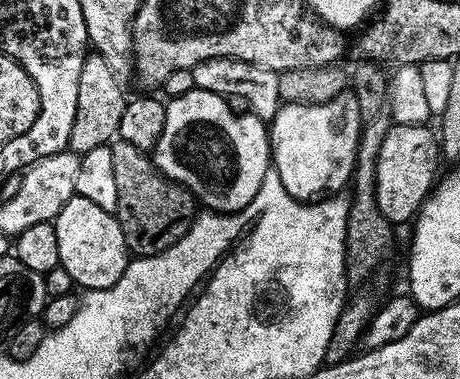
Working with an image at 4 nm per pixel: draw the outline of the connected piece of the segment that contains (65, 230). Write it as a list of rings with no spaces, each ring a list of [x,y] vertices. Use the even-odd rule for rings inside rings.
[[[74,195],[62,206],[56,215],[56,233],[58,234],[58,258],[60,267],[70,274],[73,285],[81,289],[109,288],[122,278],[126,270],[130,253],[126,246],[126,238],[122,234],[122,226],[113,213],[102,210],[90,202],[90,198]]]

